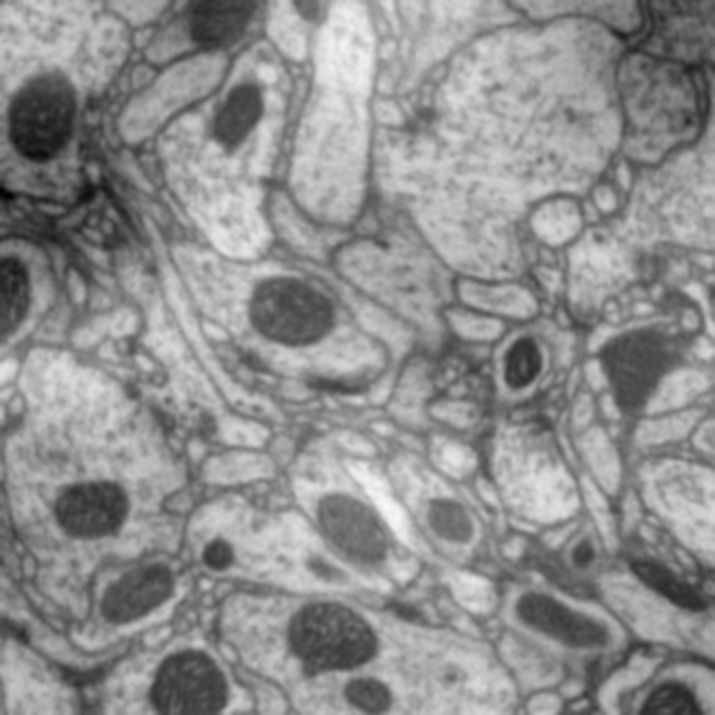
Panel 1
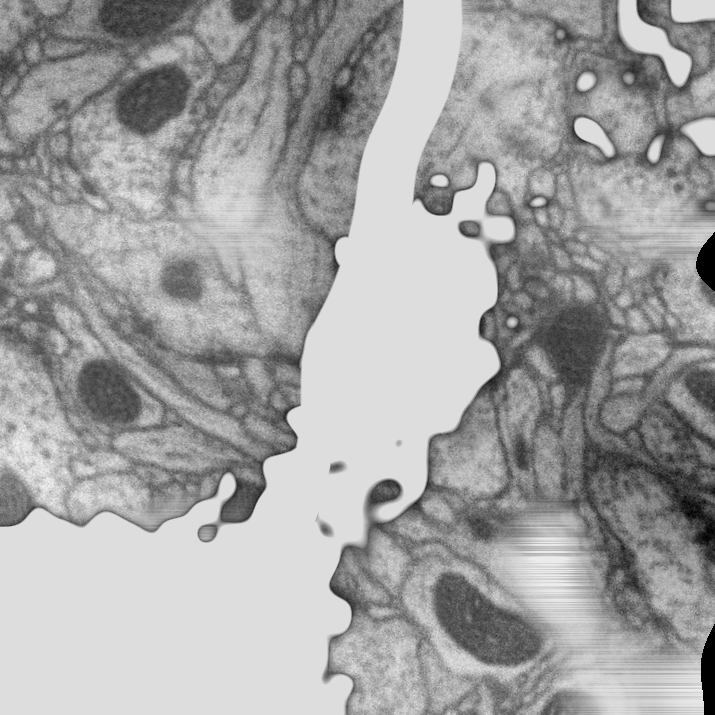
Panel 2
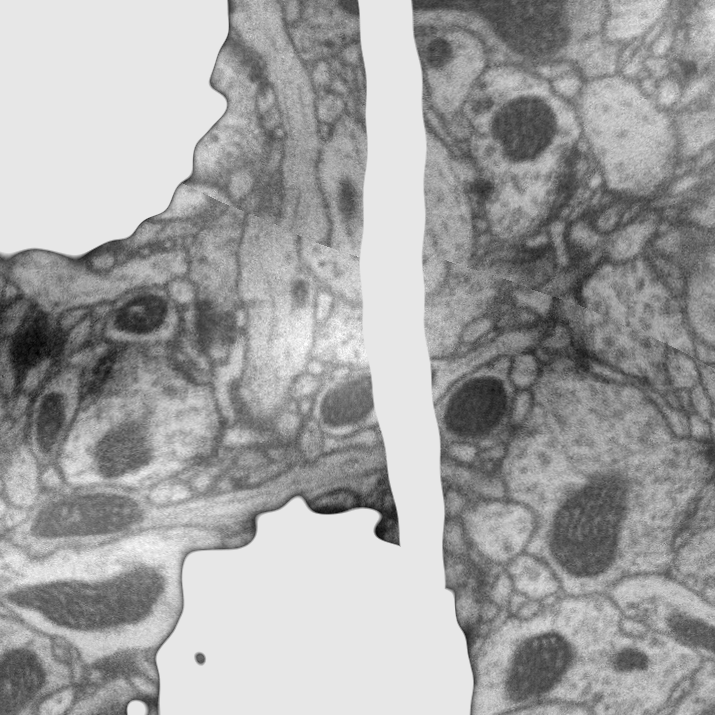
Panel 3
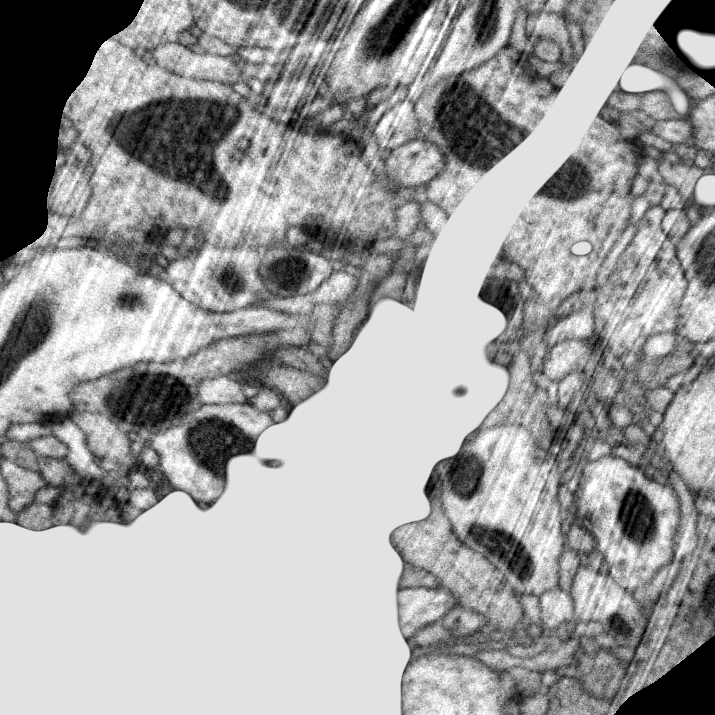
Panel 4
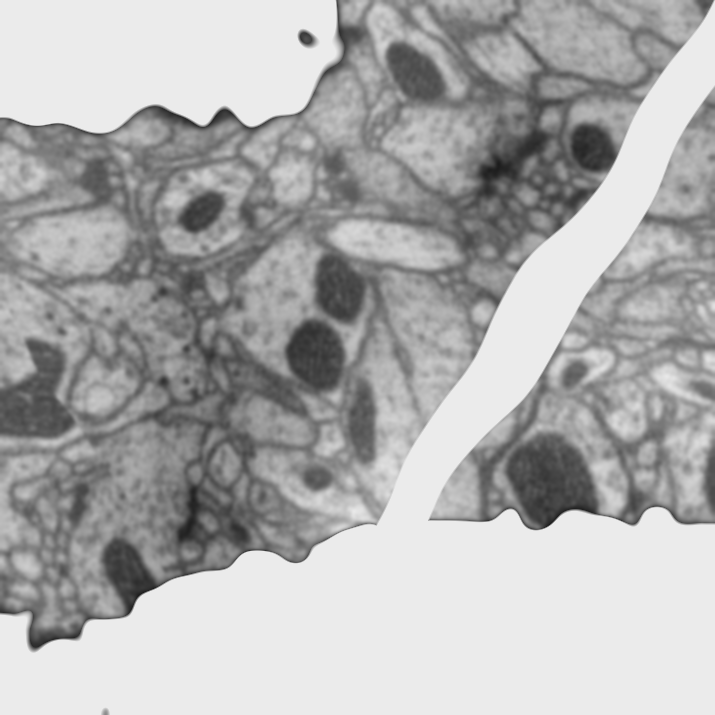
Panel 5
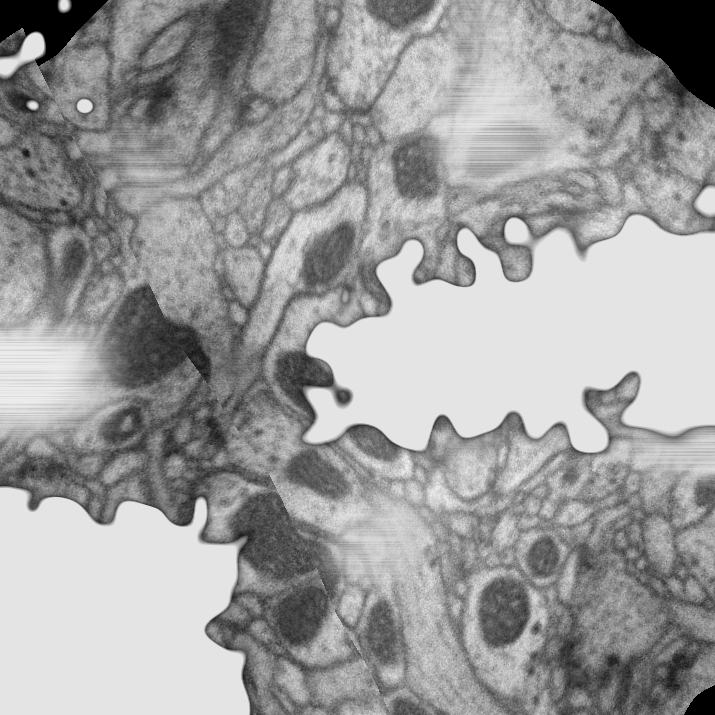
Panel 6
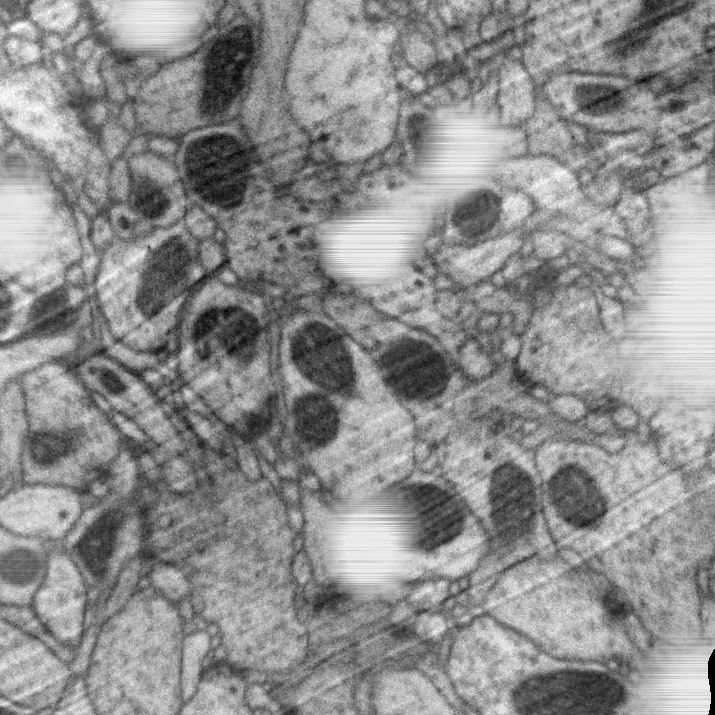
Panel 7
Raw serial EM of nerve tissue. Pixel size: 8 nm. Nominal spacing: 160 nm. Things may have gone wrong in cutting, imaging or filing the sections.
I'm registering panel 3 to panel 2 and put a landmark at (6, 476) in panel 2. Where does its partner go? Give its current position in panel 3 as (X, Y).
(593, 512)

